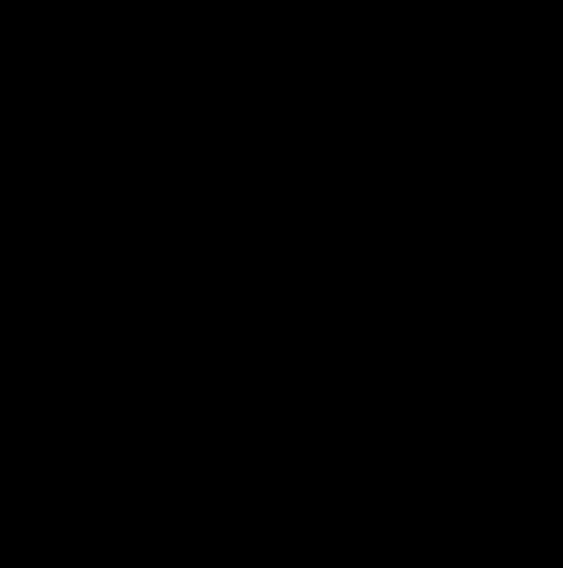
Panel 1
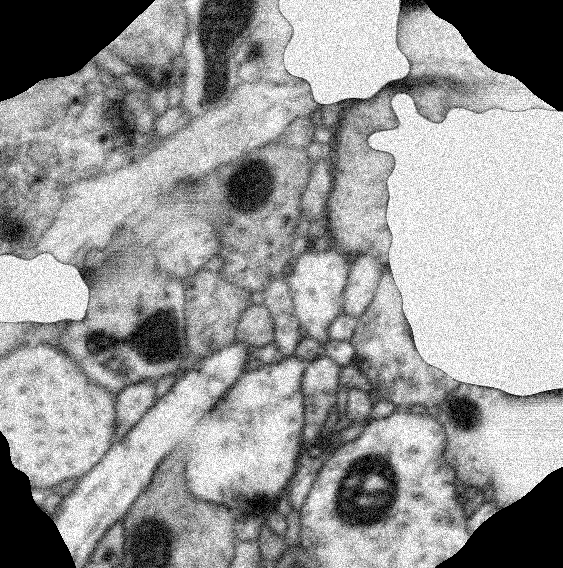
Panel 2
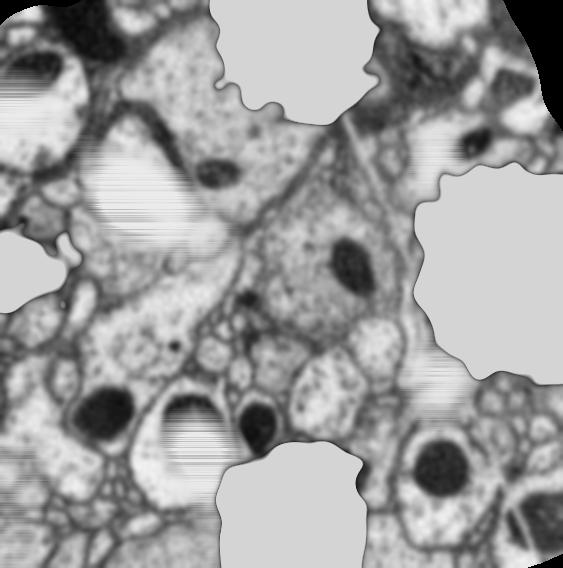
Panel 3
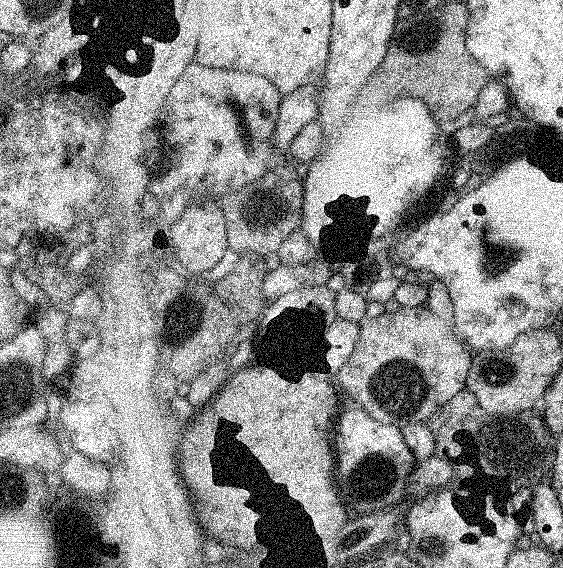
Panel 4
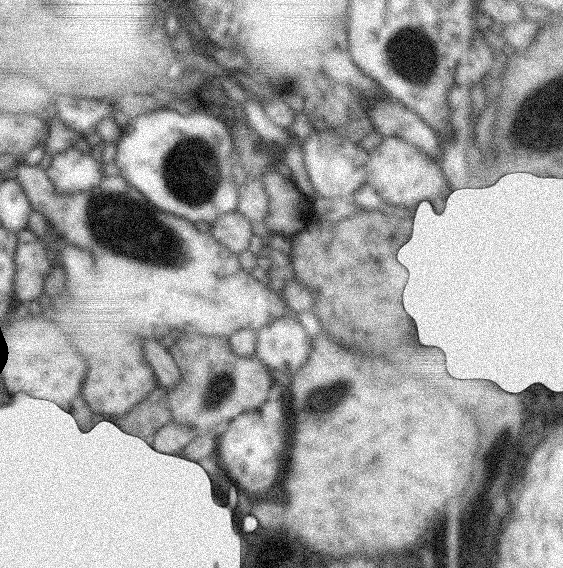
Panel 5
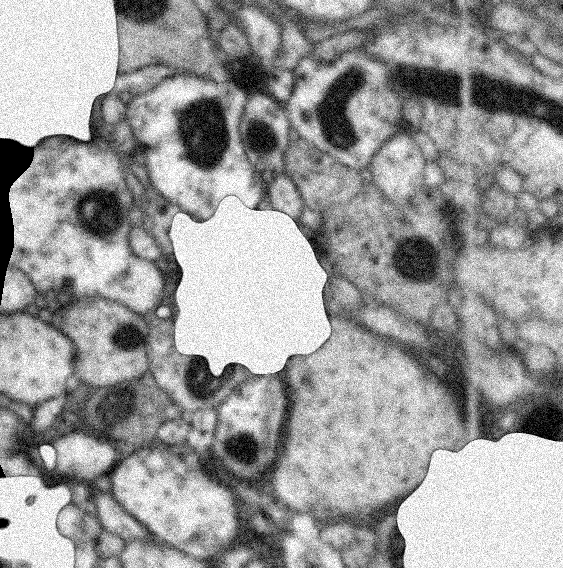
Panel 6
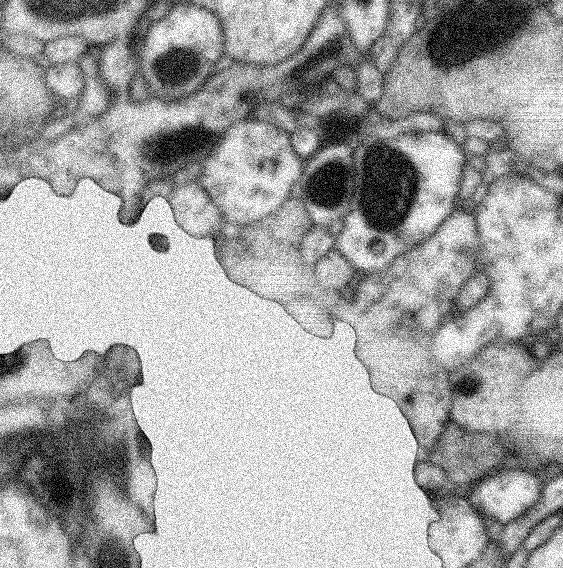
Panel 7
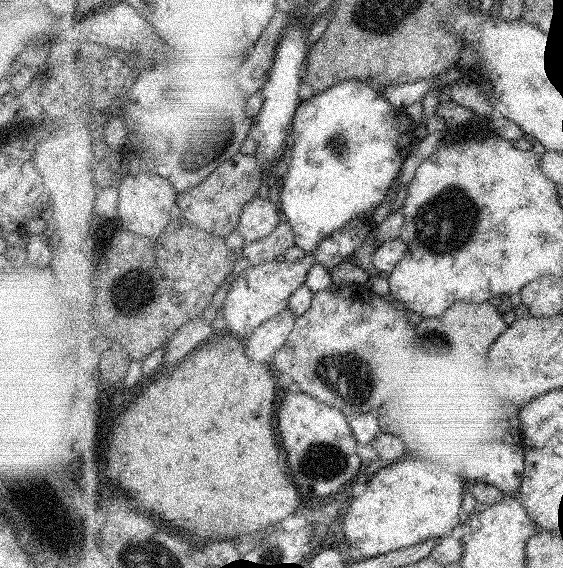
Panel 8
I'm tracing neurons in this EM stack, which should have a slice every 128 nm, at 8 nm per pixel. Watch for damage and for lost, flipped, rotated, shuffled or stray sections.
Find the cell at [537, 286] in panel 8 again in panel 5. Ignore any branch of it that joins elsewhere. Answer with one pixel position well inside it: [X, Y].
[31, 263]

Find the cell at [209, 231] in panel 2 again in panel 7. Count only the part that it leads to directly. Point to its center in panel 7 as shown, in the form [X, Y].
[195, 222]

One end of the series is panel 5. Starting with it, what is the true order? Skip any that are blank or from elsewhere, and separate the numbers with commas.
5, 3, 7, 6, 8, 2, 4

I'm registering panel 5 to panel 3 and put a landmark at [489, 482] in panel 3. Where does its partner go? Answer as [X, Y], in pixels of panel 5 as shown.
[450, 17]

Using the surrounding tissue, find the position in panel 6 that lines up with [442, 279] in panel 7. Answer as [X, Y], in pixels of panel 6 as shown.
[154, 229]

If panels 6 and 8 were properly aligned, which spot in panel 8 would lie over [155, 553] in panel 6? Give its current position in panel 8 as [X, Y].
[413, 559]

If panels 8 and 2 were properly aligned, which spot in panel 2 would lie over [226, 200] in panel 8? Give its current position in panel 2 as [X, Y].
[220, 321]

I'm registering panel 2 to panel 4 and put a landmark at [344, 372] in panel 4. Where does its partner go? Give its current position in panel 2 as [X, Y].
[388, 289]

